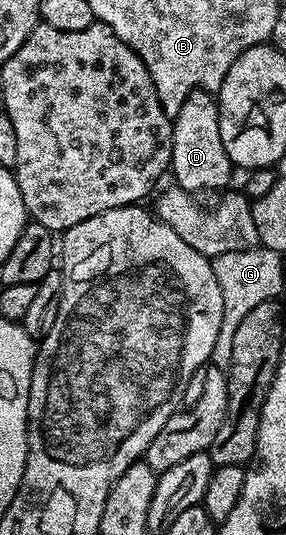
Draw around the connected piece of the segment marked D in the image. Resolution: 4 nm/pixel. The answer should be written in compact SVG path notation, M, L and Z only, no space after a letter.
M202 89L193 91L173 117L173 152L170 172L177 187L191 194L200 190L222 190L229 184L234 167L220 140L219 112L215 97Z

